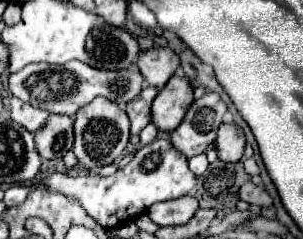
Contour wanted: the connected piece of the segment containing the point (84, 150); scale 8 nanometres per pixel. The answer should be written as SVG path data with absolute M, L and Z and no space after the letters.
M93 99L81 111L75 115L75 143L73 143L73 153L87 171L97 173L103 165L113 163L129 143L129 117L127 113L117 105L111 103L109 99Z

